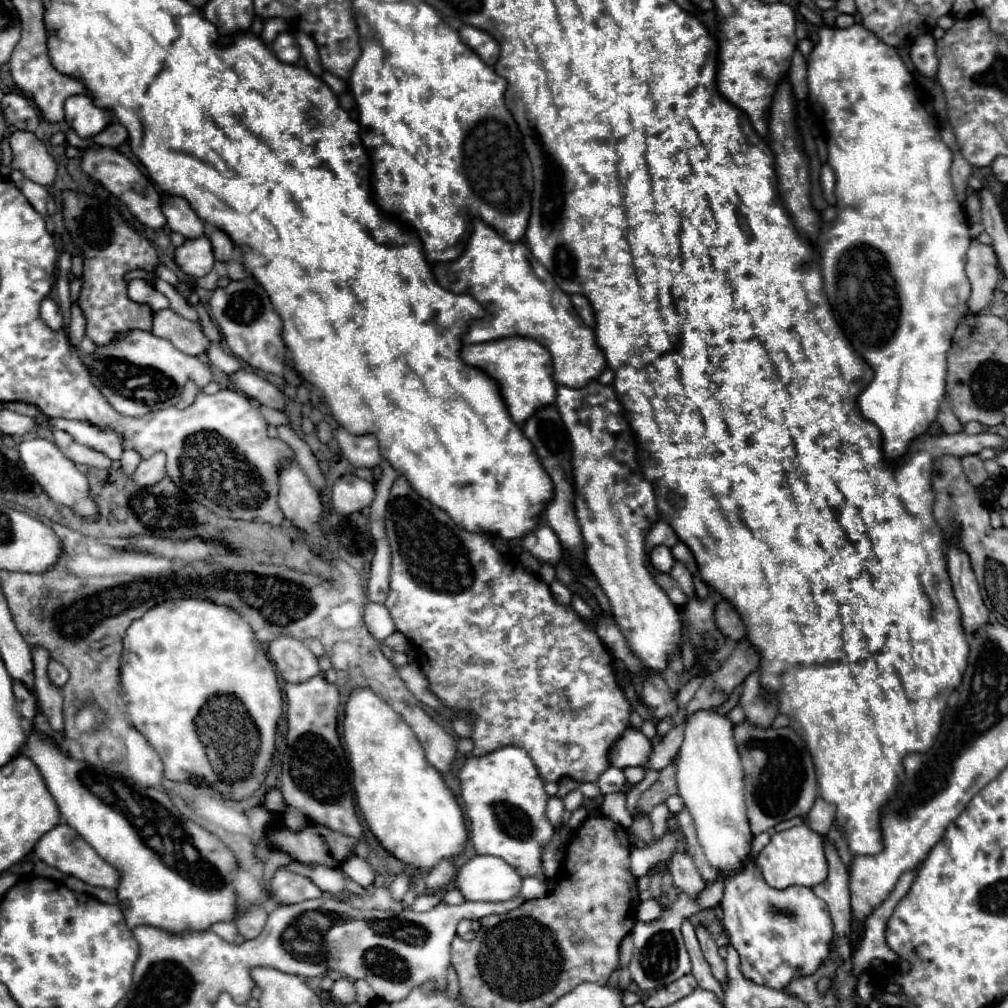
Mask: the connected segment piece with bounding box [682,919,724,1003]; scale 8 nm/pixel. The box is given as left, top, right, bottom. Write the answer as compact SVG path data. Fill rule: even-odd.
M684 919L682 921L682 937L684 937L684 943L686 943L686 949L690 953L690 959L692 959L692 975L696 977L698 985L702 989L708 989L712 993L716 993L716 997L720 999L720 1003L724 1001L724 989L720 985L720 981L712 975L712 969L708 965L708 961L704 959L702 955L702 949L698 945L698 939L696 939L696 933L694 933L694 927L690 923L690 919Z

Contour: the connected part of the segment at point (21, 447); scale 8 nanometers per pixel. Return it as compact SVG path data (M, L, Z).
M24 439L16 447L18 447L20 459L22 459L26 471L44 487L44 491L50 495L50 499L54 499L56 503L72 507L78 515L84 515L84 517L96 517L98 515L96 505L88 497L86 475L76 469L76 465L56 447L56 443L52 443L48 439Z

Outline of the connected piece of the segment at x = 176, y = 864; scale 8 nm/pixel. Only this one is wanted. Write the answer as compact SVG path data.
M36 731L28 735L24 753L38 765L46 787L56 799L56 805L66 823L74 827L104 861L112 863L122 873L118 885L118 907L124 913L128 929L138 925L152 925L166 931L204 931L212 923L234 919L236 893L228 881L228 873L236 869L232 851L216 835L182 817L172 805L172 799L162 789L134 787L134 783L120 773L100 771L84 761L66 757L54 743L46 741Z

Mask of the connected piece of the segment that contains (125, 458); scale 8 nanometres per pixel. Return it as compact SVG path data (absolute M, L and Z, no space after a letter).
M126 449L126 451L122 453L122 459L120 459L120 463L122 463L122 471L124 471L126 475L132 475L140 461L142 461L142 457L140 457L138 451L134 451L134 449Z

